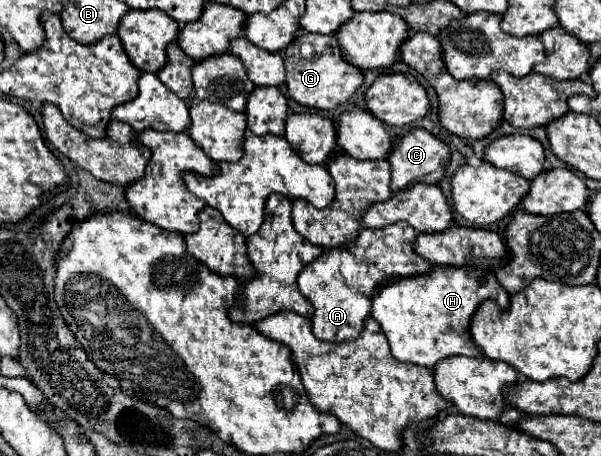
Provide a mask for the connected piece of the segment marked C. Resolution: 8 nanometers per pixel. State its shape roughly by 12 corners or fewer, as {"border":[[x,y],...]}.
{"border":[[424,128],[388,154],[392,192],[438,184],[450,148]]}

